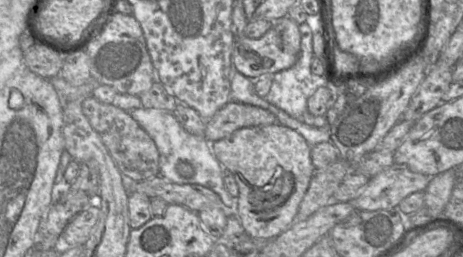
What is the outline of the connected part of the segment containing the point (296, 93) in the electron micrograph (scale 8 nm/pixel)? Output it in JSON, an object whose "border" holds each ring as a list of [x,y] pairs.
{"border":[[[306,24],[299,25],[300,55],[296,63],[273,75],[270,91],[264,97],[269,104],[285,111],[290,116],[301,117],[307,110],[307,100],[323,83],[320,76],[310,71],[314,57],[312,30]]]}

